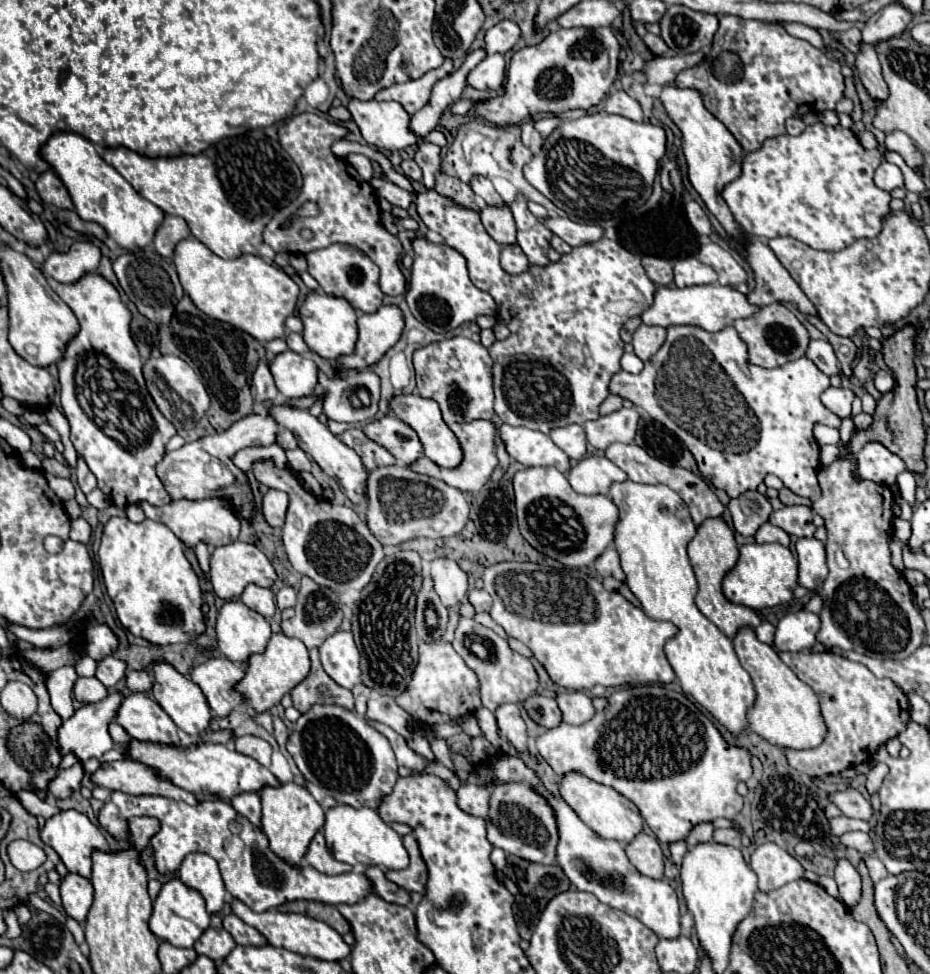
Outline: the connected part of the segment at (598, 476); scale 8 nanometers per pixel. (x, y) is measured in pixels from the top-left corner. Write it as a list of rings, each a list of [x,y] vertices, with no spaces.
[[[585,457],[569,473],[569,485],[583,495],[609,495],[611,483],[625,481],[627,473],[607,457]]]

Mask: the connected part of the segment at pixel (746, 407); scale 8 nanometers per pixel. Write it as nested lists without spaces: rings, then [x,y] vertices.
[[[669,327],[663,347],[649,361],[645,361],[643,371],[637,375],[627,371],[615,373],[609,383],[609,393],[629,399],[651,419],[673,431],[695,457],[703,479],[715,489],[723,489],[729,497],[757,489],[765,475],[773,473],[793,493],[815,501],[821,495],[821,487],[817,483],[821,463],[819,445],[813,437],[813,425],[817,421],[829,427],[841,425],[841,419],[833,411],[827,411],[819,399],[827,387],[829,377],[807,357],[775,369],[747,363],[747,343],[739,339],[739,333],[733,327],[725,327],[715,335],[699,327]]]

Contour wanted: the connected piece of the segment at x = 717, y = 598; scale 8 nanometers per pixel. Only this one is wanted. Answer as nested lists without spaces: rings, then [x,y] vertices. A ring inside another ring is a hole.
[[[721,517],[717,519],[707,519],[699,529],[697,529],[697,535],[693,537],[693,541],[689,543],[687,547],[689,551],[689,559],[691,559],[691,567],[695,571],[695,577],[697,577],[697,583],[699,583],[699,591],[695,595],[695,605],[699,607],[699,611],[711,619],[729,639],[733,639],[737,635],[737,631],[741,627],[751,627],[755,629],[761,619],[757,617],[757,613],[745,605],[735,605],[731,601],[725,599],[723,591],[721,591],[721,583],[723,583],[723,577],[735,567],[737,563],[737,557],[739,557],[739,549],[737,549],[737,543],[735,543],[735,537],[733,537],[733,531],[725,525],[725,521]]]

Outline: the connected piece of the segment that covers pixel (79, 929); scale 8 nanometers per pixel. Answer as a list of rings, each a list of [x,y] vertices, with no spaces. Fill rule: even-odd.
[[[67,916],[66,922],[65,922],[65,927],[67,927],[67,929],[69,929],[69,931],[71,931],[76,943],[79,946],[82,945],[83,943],[85,943],[84,930],[80,923],[75,921],[73,918]]]

